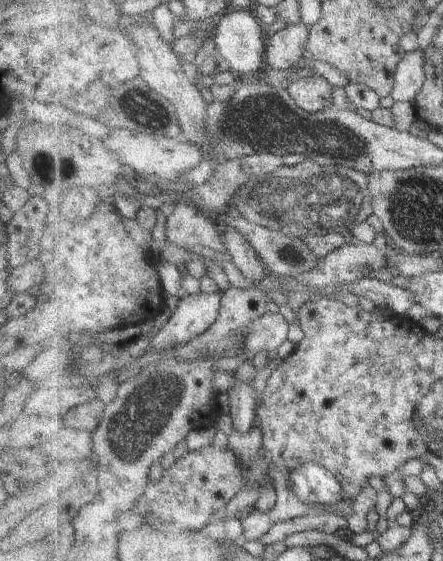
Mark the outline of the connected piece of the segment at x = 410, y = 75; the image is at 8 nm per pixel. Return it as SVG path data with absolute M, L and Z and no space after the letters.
M414 50L406 54L406 58L400 64L398 82L392 92L392 98L398 101L415 103L418 94L426 85L426 52Z

